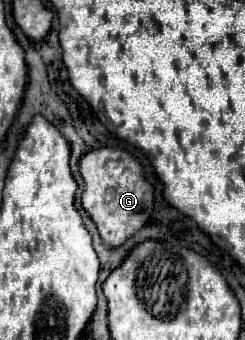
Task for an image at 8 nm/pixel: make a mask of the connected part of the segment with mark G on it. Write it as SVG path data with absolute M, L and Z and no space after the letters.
M96 148L82 156L80 174L84 178L82 206L98 226L102 242L118 248L136 234L150 218L154 190L142 174L140 162L122 148Z

